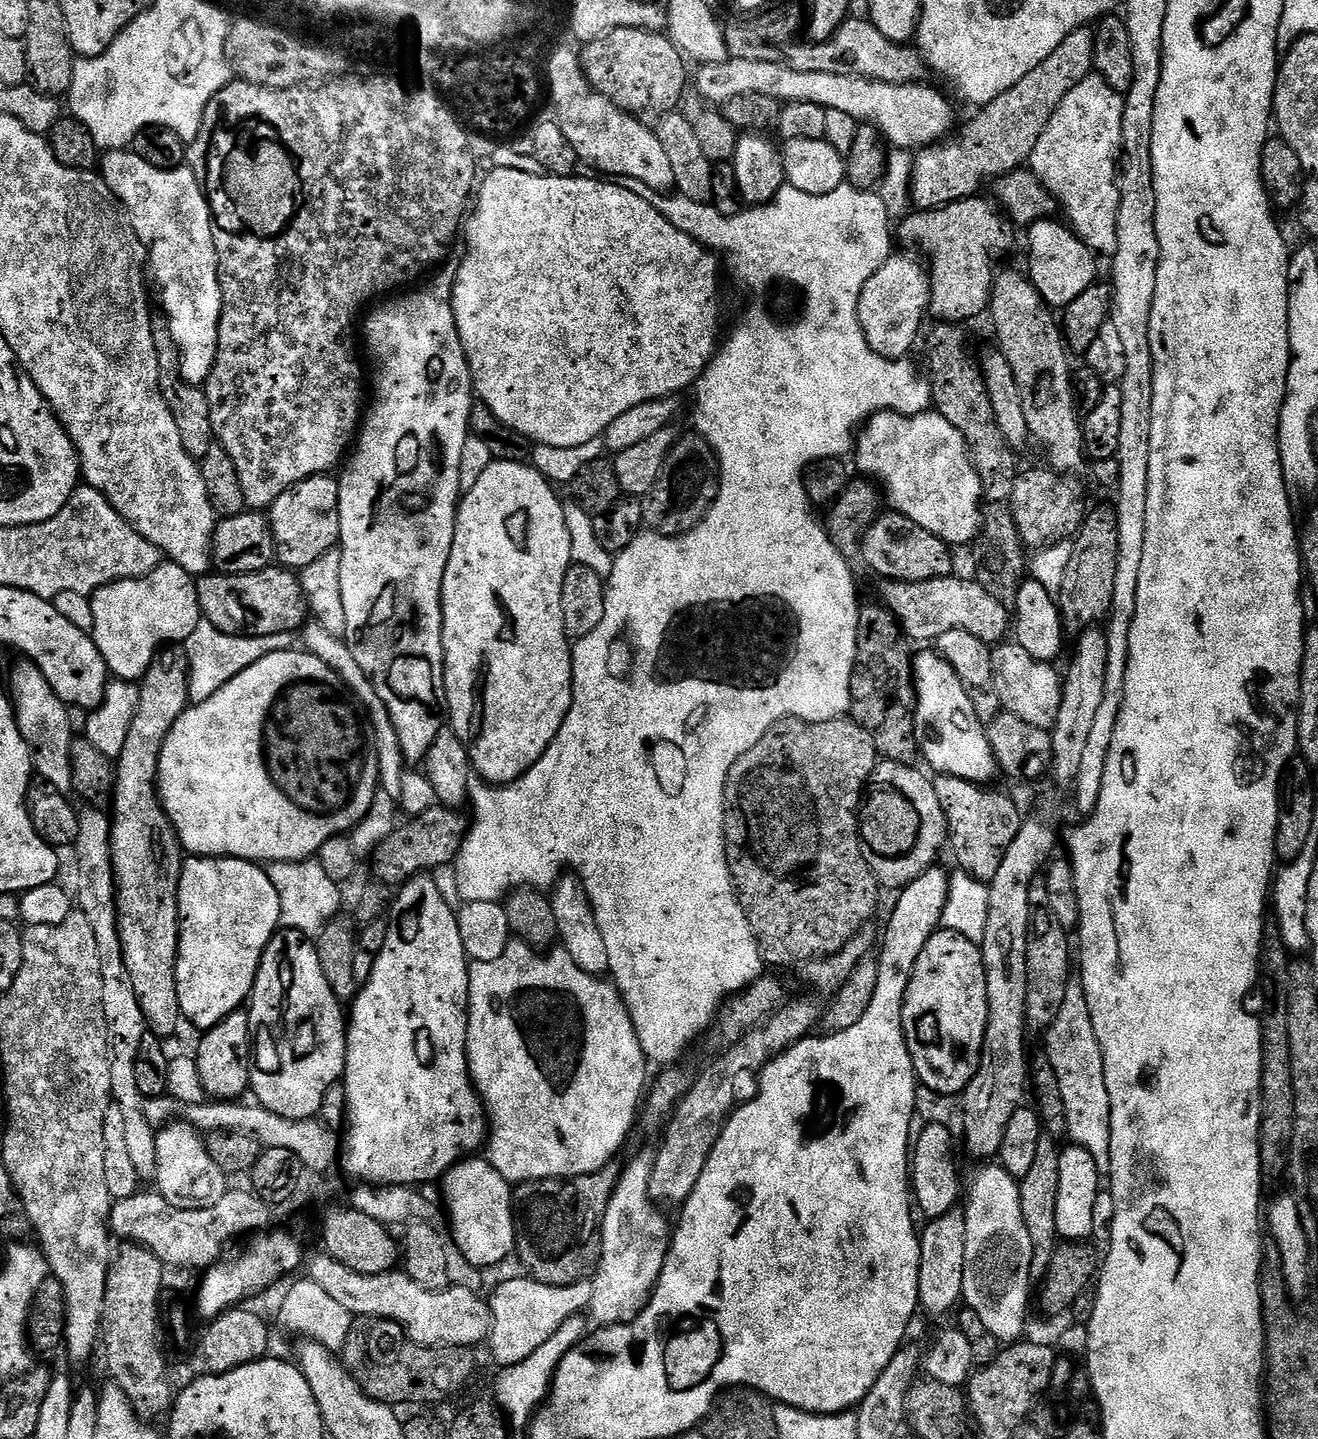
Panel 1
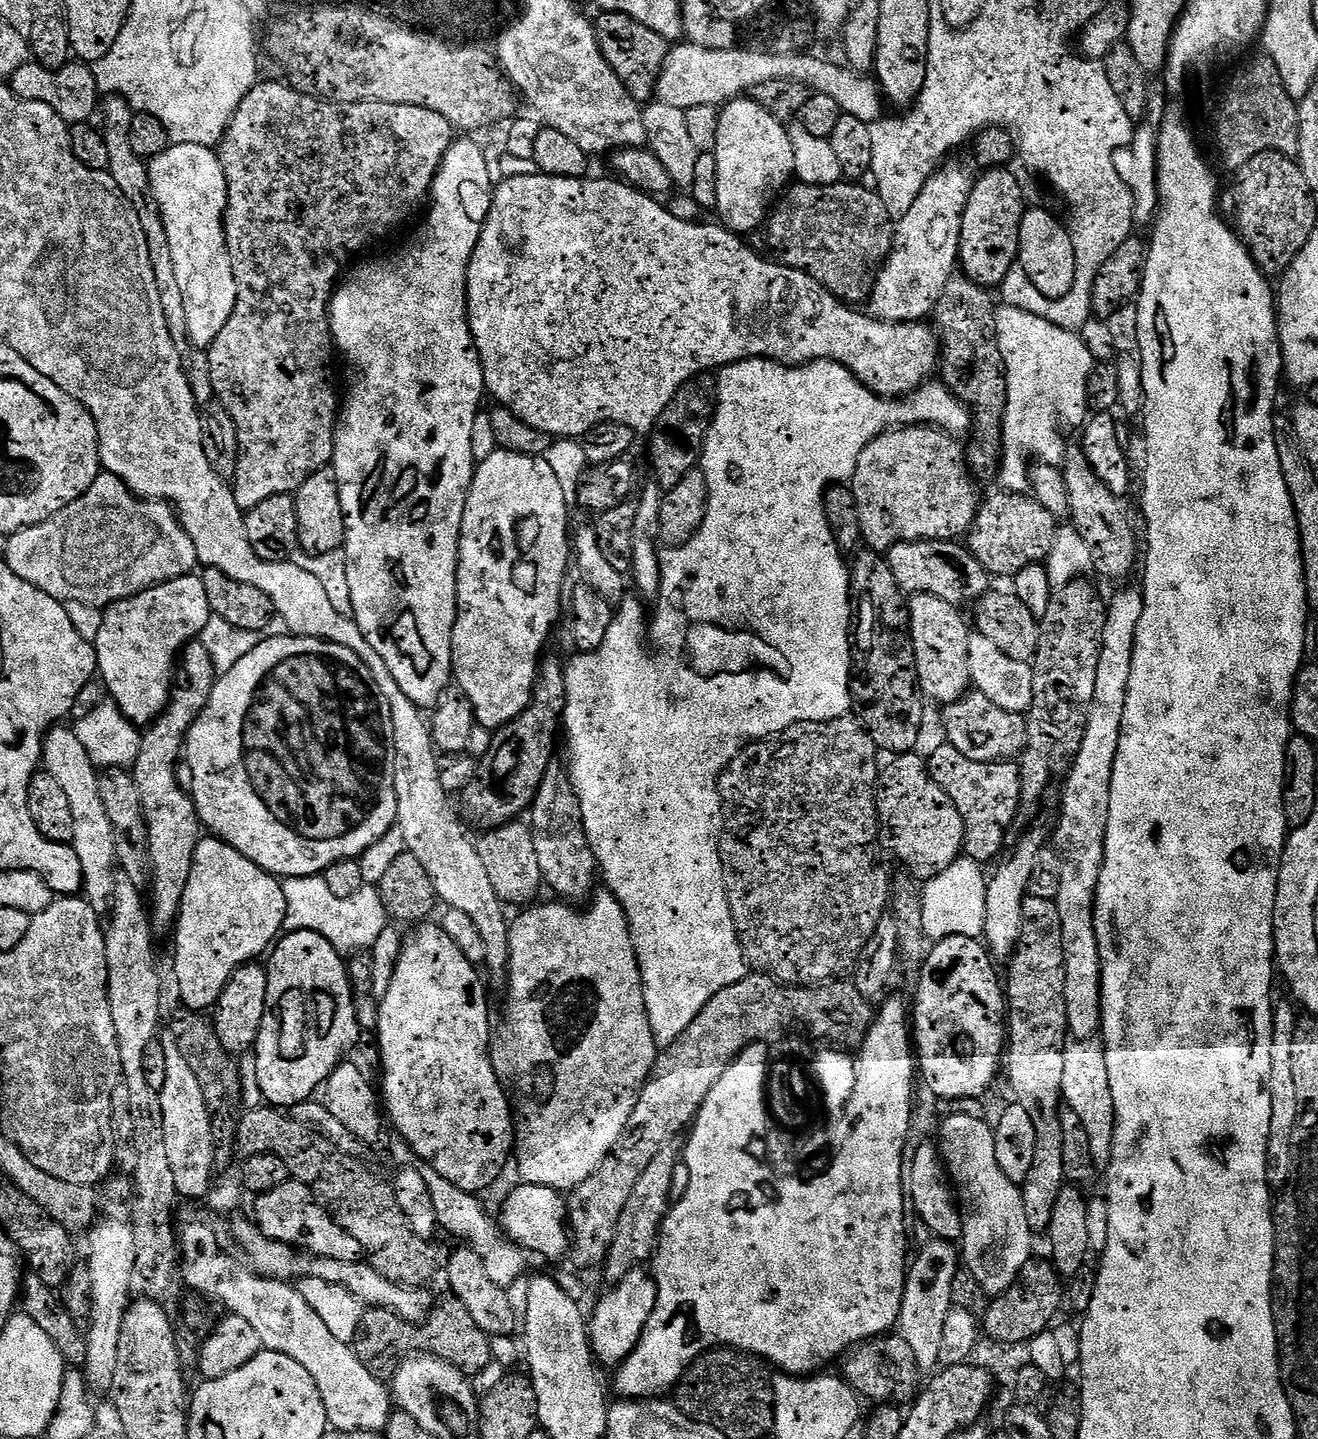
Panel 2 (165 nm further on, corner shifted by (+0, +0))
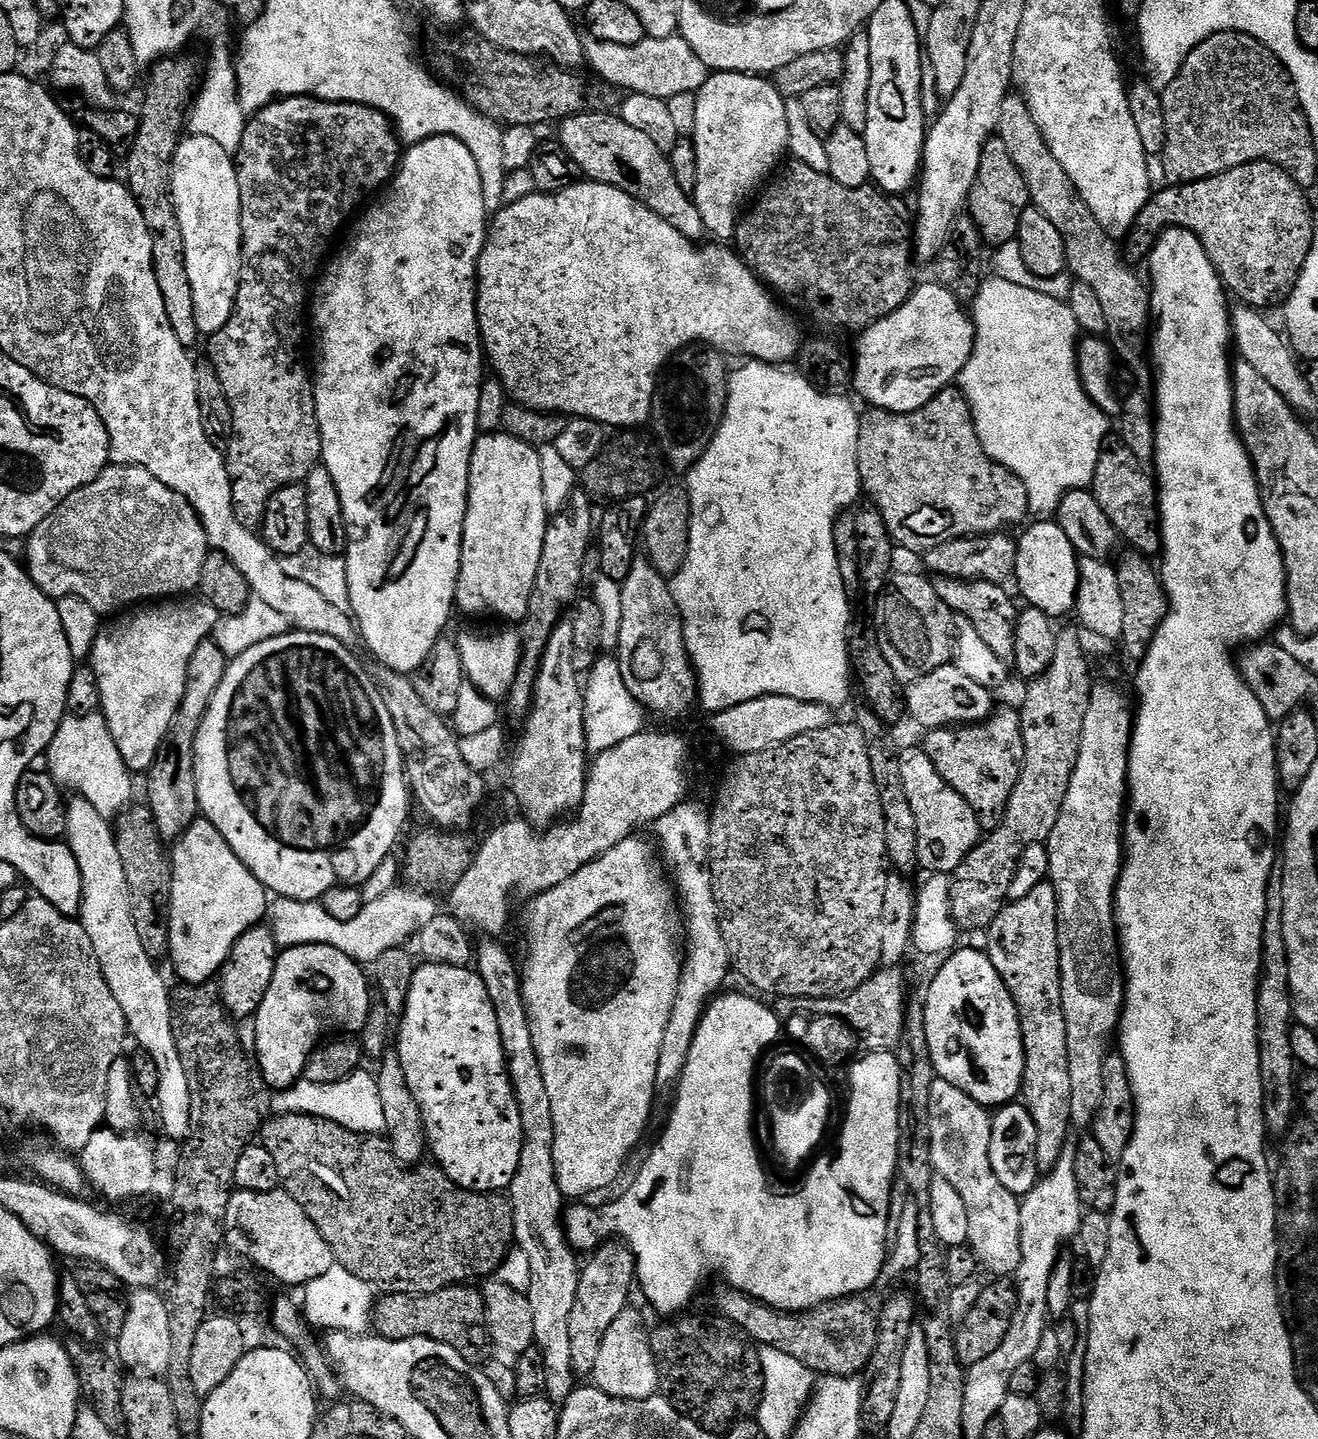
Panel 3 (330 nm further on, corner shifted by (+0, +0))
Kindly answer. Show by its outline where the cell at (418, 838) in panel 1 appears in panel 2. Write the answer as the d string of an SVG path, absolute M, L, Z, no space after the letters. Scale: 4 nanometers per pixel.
M551 654L545 655L543 659L540 661L540 671L536 673L536 687L532 690L532 701L530 702L530 706L526 710L522 710L522 714L518 714L518 718L514 718L511 720L509 724L506 726L502 726L501 728L495 729L492 732L492 741L490 742L490 748L487 750L485 756L480 760L476 761L476 772L468 782L466 782L466 786L460 791L458 794L458 812L461 817L469 825L471 823L476 830L487 830L489 828L501 828L503 824L510 824L521 819L520 816L529 811L532 807L532 800L536 797L536 791L539 790L540 784L544 781L544 775L548 772L548 767L554 763L554 756L552 756L552 751L556 748L556 736L558 740L558 733L561 731L562 728L562 721L564 718L564 699L566 698L566 682L564 681L564 670L565 665L562 663L560 664L560 660L556 656L551 656Z

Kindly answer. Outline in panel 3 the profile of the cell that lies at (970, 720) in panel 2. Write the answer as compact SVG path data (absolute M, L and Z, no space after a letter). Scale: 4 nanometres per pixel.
M955 663L942 666L925 676L911 681L906 688L906 712L913 716L924 730L951 728L953 726L971 726L988 719L994 711L993 693L986 686L966 678Z

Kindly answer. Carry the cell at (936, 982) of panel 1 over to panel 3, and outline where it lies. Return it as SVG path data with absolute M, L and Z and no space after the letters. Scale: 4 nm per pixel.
M960 946L944 962L924 996L926 1042L930 1042L930 1058L936 1075L950 1082L950 1086L958 1086L958 1090L970 1094L974 1102L989 1110L1011 1104L1021 1095L1024 1086L1024 1043L1014 998L1010 990L1006 990L998 970L994 970L987 951Z

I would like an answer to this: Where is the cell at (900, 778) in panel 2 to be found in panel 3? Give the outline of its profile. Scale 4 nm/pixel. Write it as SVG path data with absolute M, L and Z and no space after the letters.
M919 747L900 752L900 769L902 770L902 786L906 786L906 799L910 801L910 807L914 809L914 819L918 822L918 865L925 868L928 874L951 874L963 862L970 850L974 850L982 839L982 821L976 811L934 770L934 762Z

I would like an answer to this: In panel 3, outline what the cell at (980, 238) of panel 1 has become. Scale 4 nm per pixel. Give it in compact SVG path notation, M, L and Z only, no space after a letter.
M999 138L988 140L982 150L978 178L974 178L974 186L968 195L966 205L985 245L999 246L1017 239L1019 218L1029 206L1026 178L1022 178L1022 170L1014 166L1014 158L1010 158L1010 150L1006 150L1006 142L1002 142Z

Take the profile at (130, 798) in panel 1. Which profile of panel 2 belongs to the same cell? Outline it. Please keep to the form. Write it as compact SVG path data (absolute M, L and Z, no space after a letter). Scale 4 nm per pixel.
M197 638L191 640L180 649L178 667L174 672L174 687L171 689L168 705L164 711L143 729L140 737L140 749L135 764L130 771L134 782L138 782L138 794L142 796L142 810L148 831L148 863L150 865L150 919L153 933L160 934L173 927L177 916L180 915L180 903L186 890L186 882L190 882L190 870L194 862L194 850L202 839L202 821L196 812L196 802L191 795L184 793L180 780L176 777L176 767L181 767L182 753L186 748L186 737L196 726L196 719L204 715L206 702L212 700L212 691L218 682L216 667L210 662L210 654L206 646Z

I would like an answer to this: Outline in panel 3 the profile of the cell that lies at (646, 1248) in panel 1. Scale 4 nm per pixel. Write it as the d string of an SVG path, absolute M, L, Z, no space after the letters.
M632 1306L625 1308L622 1314L618 1314L618 1318L614 1318L614 1322L610 1322L610 1330L606 1330L606 1338L602 1338L602 1351L598 1353L598 1362L594 1362L591 1374L595 1387L623 1400L645 1400L657 1395L660 1386L660 1371L656 1368L656 1359L652 1353L649 1329L644 1329L644 1320L634 1308Z

